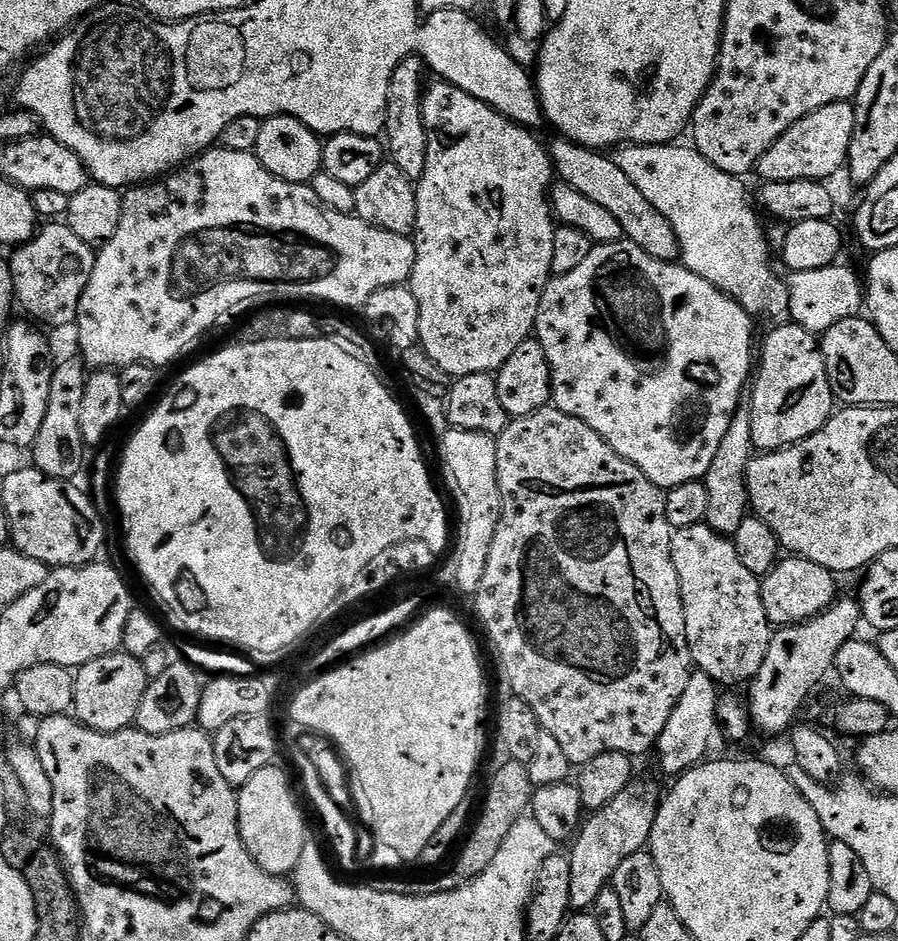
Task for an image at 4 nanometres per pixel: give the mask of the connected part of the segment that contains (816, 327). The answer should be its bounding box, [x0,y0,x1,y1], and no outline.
[788,262,864,334]

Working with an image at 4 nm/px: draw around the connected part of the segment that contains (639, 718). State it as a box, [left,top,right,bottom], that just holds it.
[474,406,694,766]

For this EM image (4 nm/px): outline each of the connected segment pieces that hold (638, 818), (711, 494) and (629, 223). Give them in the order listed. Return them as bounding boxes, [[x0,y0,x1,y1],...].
[[568,778,661,909],[703,402,753,537],[550,138,680,261]]

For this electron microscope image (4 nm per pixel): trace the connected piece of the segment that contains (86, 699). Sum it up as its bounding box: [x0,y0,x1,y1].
[72,650,149,732]

